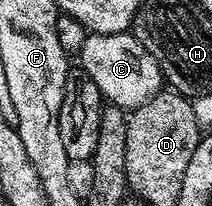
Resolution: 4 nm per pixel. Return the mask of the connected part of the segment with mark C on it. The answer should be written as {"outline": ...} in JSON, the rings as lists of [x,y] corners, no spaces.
{"outline":[[[88,34],[85,45],[77,52],[77,59],[83,62],[82,74],[88,75],[104,100],[115,107],[134,109],[143,106],[164,90],[165,80],[157,61],[139,44],[134,34]]]}

